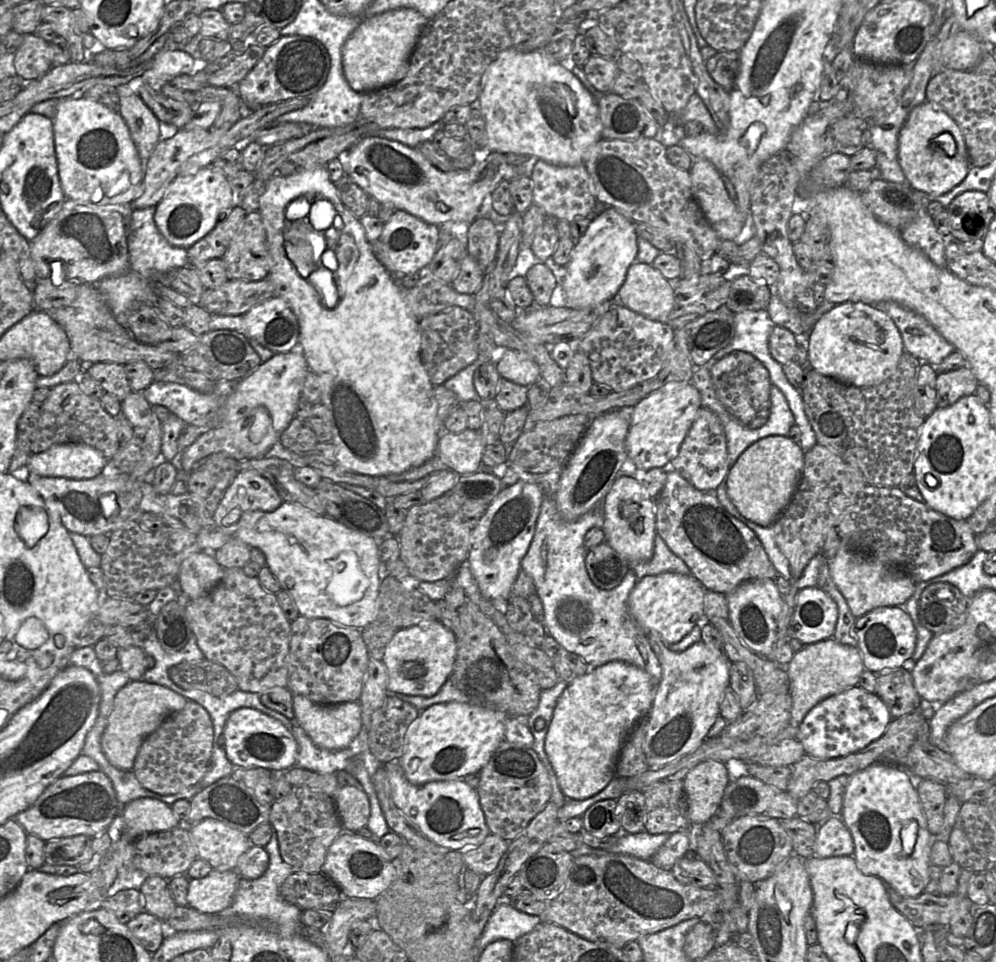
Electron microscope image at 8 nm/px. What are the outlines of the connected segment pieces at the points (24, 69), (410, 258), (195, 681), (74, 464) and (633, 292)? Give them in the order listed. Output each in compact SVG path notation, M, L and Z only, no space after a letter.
M35 34L24 35L23 42L13 55L14 74L24 81L33 81L52 67L49 42Z
M395 210L390 220L384 224L379 240L386 247L388 258L392 262L392 272L414 274L426 267L438 251L439 227L406 211Z
M207 659L172 666L168 676L182 689L201 690L218 697L238 689L235 678L224 666Z
M64 443L32 453L27 467L30 473L45 477L91 479L98 476L108 463L102 452L86 444Z
M637 260L628 268L616 302L642 316L666 323L669 313L676 307L673 283L652 264Z

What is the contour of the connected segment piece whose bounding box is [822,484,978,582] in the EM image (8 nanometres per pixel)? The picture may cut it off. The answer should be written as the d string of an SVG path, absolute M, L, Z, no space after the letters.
M868 484L858 495L856 502L848 507L843 515L840 517L839 524L832 528L826 538L822 554L827 560L833 558L840 548L846 548L853 552L859 553L865 556L872 556L875 560L884 563L889 567L897 567L908 574L915 582L928 581L934 577L946 574L953 569L961 567L969 562L969 560L978 551L978 546L975 542L974 534L971 526L967 520L955 520L948 517L941 512L933 510L925 503L919 502L911 497L907 496L899 487L884 487Z

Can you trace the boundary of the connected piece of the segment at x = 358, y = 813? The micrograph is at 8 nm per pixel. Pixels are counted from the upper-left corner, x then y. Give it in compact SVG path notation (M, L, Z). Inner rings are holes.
M342 786L331 797L335 803L342 827L347 830L365 828L369 819L370 807L362 789Z

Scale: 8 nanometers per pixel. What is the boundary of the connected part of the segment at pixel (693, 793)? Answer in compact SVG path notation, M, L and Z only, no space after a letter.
M716 760L701 762L687 773L683 783L690 823L707 823L719 810L729 783L726 764Z

